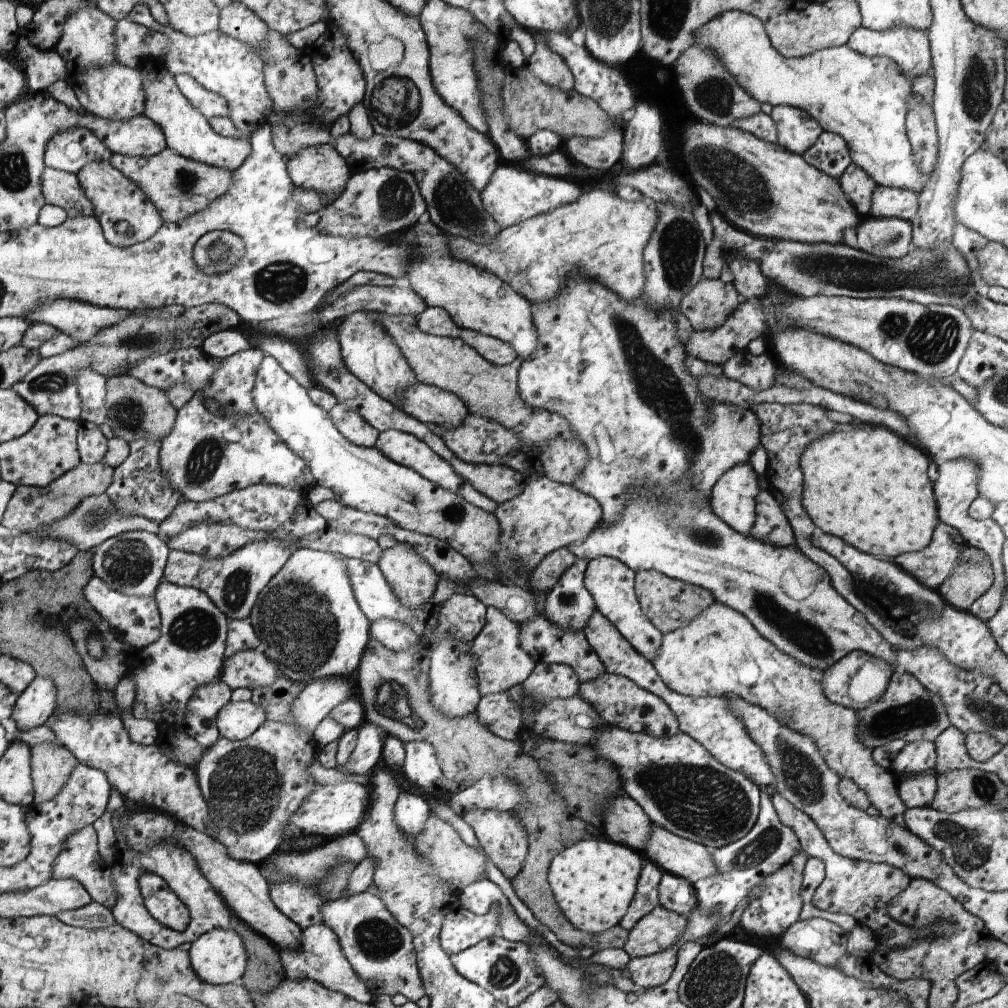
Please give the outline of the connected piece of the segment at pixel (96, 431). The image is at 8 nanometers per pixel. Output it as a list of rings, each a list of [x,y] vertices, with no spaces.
[[[81,420],[77,430],[77,449],[82,463],[97,463],[107,451],[107,439],[98,425]]]

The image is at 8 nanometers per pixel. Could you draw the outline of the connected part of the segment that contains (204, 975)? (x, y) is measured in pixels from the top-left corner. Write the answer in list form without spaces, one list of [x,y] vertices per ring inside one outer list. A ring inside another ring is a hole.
[[[236,928],[214,929],[204,933],[200,938],[191,942],[188,954],[191,960],[191,967],[198,978],[211,985],[238,983],[247,972],[249,956],[246,942],[244,942]]]

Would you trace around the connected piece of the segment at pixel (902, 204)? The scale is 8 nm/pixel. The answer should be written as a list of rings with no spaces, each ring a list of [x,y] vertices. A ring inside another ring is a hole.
[[[876,185],[871,194],[870,216],[898,217],[911,221],[916,216],[919,202],[917,193],[911,189]]]

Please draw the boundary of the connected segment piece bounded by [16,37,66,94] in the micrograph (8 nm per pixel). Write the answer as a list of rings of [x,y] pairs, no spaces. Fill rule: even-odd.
[[[27,37],[16,42],[19,56],[26,60],[24,73],[27,77],[28,92],[36,94],[57,81],[64,81],[66,67],[64,59],[55,51],[37,49]]]

